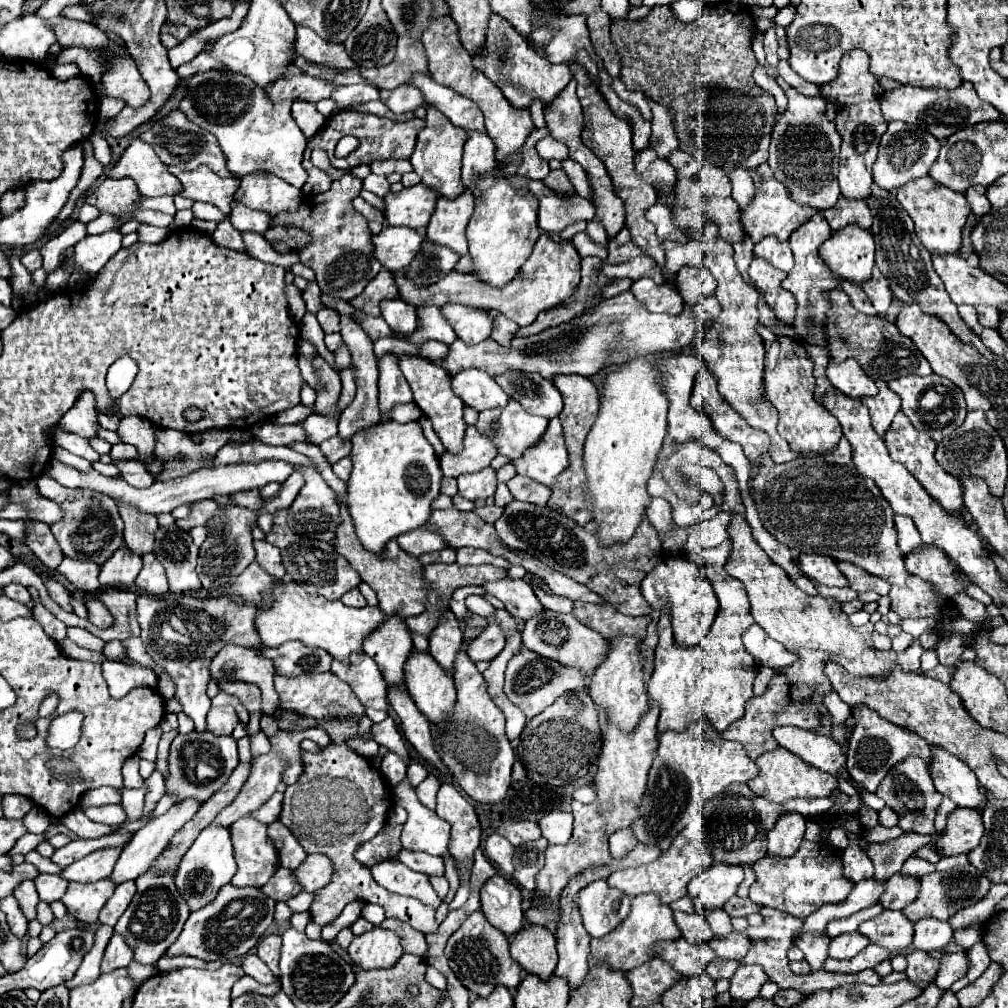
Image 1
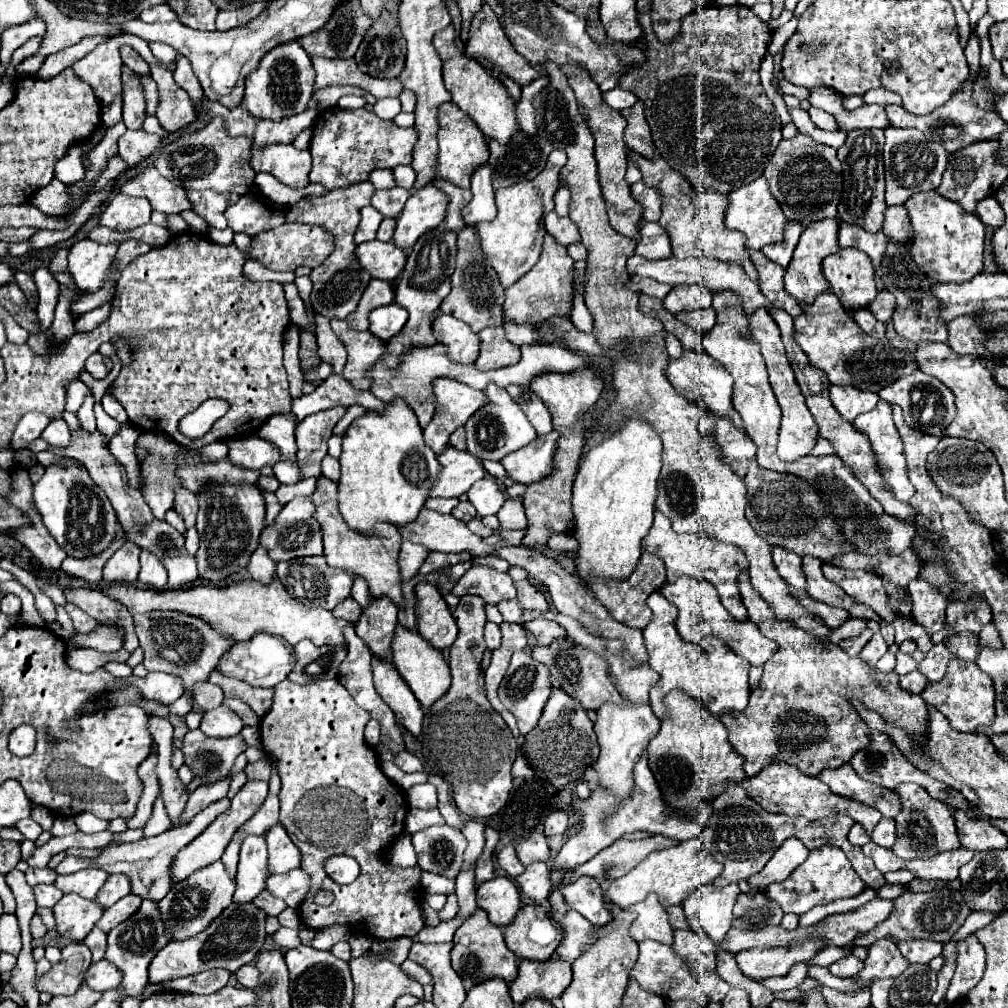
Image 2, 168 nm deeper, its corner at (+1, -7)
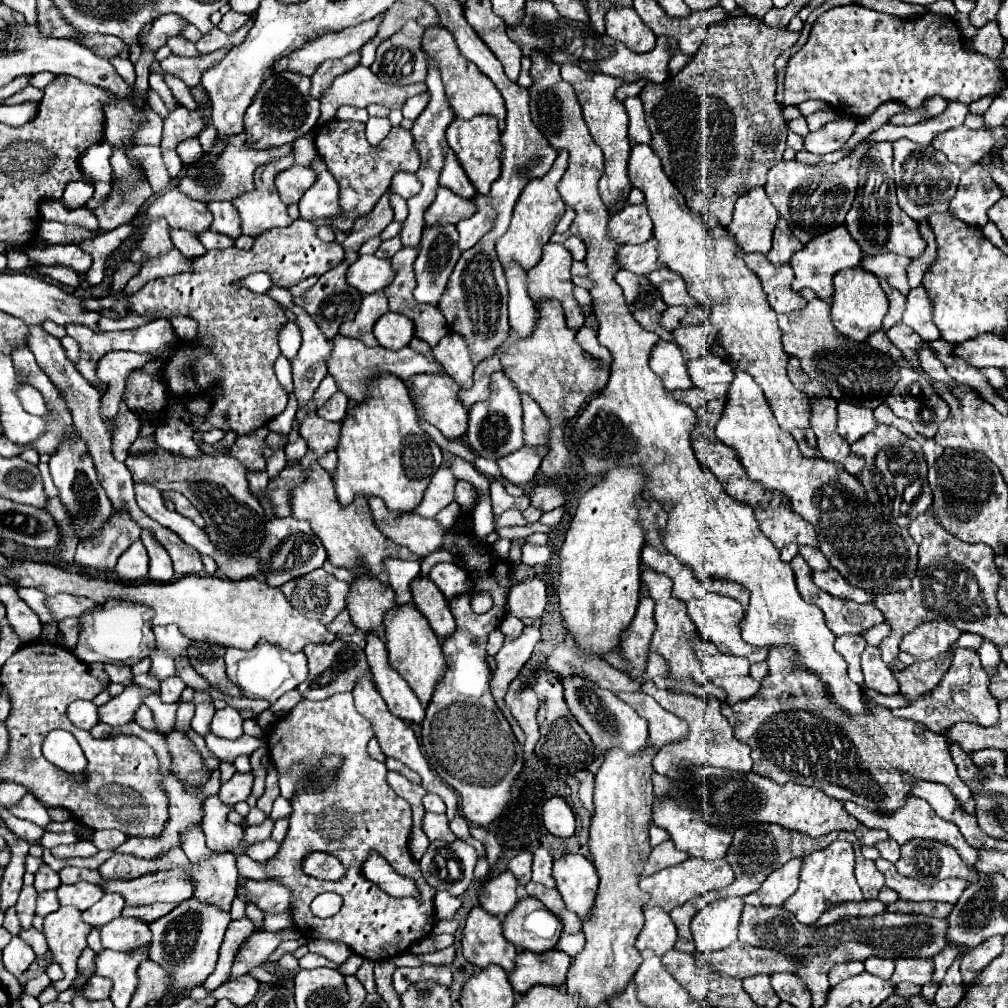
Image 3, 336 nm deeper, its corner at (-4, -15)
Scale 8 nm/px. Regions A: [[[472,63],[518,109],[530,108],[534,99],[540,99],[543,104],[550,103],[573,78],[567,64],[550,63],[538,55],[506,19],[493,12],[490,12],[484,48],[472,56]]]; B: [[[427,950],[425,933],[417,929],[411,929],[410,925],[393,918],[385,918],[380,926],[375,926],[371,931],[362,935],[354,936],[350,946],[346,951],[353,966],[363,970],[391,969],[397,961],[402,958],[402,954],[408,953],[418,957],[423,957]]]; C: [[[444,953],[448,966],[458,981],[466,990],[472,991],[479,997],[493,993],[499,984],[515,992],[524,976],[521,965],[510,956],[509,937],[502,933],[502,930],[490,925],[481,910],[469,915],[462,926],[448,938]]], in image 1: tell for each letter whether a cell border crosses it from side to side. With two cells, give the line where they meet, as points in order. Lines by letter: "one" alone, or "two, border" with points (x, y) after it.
A: one
B: two, border (378, 926), (391, 930), (398, 937), (399, 944), (404, 952)
C: one

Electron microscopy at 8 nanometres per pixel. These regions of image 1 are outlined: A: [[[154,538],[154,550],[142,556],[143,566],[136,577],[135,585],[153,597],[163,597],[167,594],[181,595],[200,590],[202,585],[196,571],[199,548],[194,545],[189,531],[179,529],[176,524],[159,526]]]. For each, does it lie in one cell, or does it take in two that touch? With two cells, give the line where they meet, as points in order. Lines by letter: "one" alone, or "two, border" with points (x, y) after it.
A: two, border (153, 551), (155, 558), (164, 569), (169, 593)

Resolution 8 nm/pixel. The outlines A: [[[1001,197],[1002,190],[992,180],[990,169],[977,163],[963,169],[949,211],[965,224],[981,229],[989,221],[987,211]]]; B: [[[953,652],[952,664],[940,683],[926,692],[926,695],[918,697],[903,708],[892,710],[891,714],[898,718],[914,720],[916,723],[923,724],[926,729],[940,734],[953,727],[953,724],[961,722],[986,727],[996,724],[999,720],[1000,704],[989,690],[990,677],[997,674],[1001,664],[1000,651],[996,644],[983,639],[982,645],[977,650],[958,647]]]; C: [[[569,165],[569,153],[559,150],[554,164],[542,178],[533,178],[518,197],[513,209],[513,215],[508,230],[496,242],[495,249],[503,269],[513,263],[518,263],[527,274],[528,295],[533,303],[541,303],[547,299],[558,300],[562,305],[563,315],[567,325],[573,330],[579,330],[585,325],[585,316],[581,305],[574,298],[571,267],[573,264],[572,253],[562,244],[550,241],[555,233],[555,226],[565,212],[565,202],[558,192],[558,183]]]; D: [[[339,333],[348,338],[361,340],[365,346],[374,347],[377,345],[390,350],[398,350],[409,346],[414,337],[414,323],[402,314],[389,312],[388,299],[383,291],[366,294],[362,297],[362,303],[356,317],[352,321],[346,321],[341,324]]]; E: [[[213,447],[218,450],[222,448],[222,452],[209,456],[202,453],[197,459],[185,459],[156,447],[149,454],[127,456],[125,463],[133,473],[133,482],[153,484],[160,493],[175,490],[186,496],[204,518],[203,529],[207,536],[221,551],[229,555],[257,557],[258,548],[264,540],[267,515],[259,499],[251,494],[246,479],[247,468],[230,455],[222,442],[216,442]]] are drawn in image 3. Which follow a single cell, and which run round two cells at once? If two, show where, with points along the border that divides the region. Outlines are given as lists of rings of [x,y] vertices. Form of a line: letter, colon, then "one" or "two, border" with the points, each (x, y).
A: one
B: two, border (976, 650), (975, 652), (982, 668), (989, 677)
C: two, border (549, 240), (542, 247), (541, 258), (526, 271)
D: two, border (388, 312), (386, 311), (372, 327), (373, 336), (378, 344)
E: one

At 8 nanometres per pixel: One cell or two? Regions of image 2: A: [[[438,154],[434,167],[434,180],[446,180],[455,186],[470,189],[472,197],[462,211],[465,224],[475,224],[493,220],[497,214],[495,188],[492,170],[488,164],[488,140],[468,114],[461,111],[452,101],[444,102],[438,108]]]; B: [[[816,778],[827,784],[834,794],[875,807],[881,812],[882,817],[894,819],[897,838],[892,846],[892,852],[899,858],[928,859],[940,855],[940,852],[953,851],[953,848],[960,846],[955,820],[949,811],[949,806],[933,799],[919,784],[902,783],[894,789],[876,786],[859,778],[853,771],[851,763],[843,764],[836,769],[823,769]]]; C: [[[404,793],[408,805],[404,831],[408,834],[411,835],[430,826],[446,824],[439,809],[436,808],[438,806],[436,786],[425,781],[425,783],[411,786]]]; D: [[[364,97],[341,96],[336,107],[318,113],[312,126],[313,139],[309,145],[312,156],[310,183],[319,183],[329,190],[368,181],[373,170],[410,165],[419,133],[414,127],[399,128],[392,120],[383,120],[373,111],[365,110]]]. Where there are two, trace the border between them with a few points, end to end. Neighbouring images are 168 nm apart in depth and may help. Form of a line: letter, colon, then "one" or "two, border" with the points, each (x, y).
A: two, border (487, 163), (481, 163), (470, 174), (470, 188)
B: two, border (894, 789), (899, 798), (900, 806), (895, 818)
C: two, border (408, 807), (414, 806), (421, 809), (435, 808)
D: two, border (336, 107), (343, 109), (364, 108)

